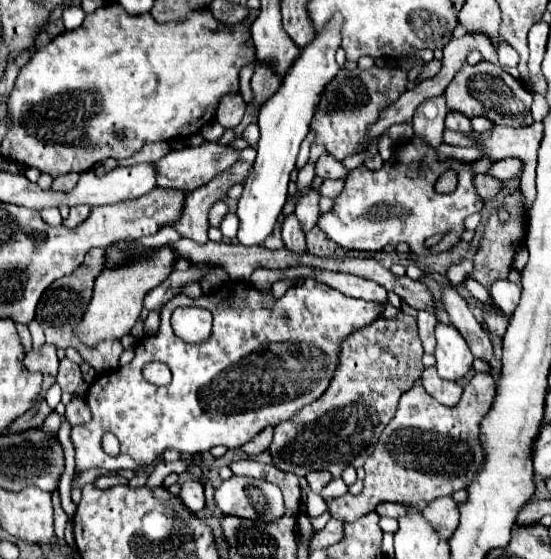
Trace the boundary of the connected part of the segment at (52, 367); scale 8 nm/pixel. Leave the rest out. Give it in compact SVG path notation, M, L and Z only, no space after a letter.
M45 343L39 351L29 351L23 359L23 365L29 371L39 371L39 373L57 373L59 359L57 359L57 349L49 343Z

